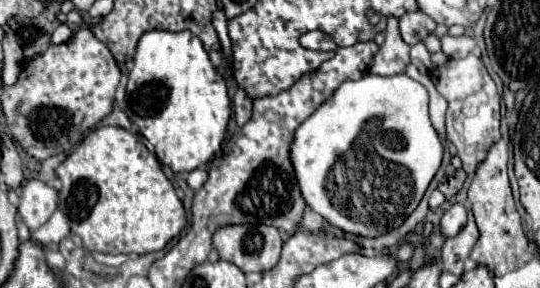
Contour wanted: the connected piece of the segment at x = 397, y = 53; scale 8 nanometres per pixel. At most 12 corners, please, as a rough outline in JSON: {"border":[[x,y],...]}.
{"border":[[388,16],[386,42],[368,72],[402,74],[410,46],[400,38],[398,18]]}

